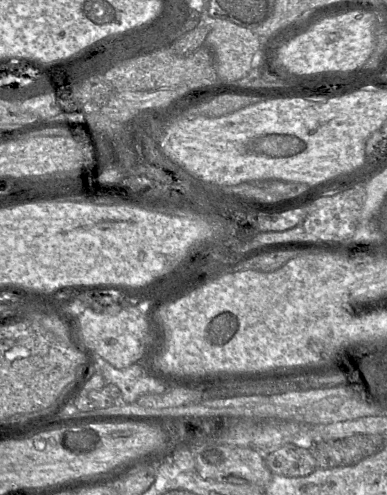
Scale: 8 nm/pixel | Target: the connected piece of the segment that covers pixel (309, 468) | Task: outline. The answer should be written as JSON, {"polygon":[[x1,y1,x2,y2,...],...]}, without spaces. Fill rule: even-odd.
{"polygon":[[286,444,267,454,265,461,272,474,287,477,306,476,317,469,311,451,293,444]]}

